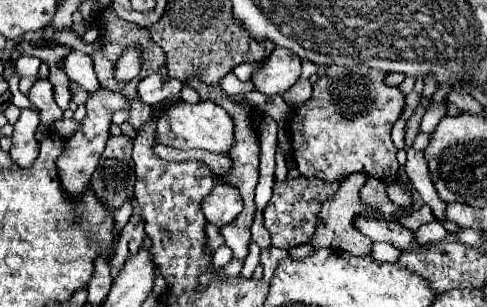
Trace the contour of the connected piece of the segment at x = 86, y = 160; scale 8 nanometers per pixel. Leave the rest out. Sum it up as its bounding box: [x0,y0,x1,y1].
[57,90,127,196]

